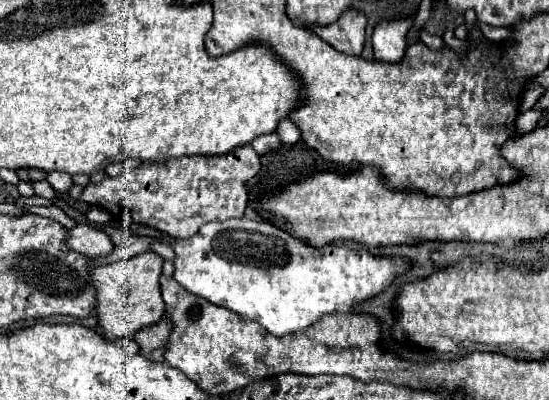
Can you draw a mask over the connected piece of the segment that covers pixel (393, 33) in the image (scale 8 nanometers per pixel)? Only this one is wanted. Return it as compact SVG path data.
M399 19L391 23L381 23L373 31L375 59L397 63L405 55L405 35L411 27L411 19Z

